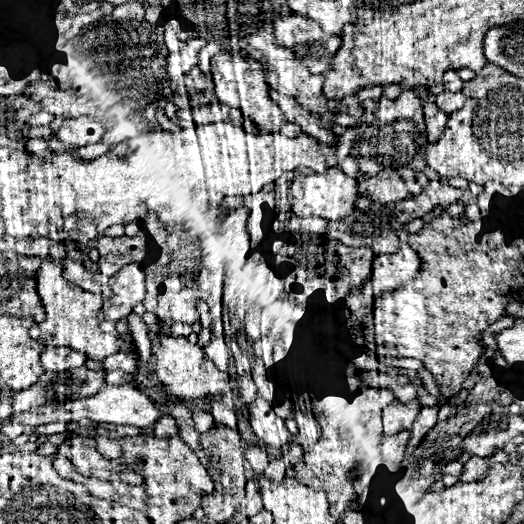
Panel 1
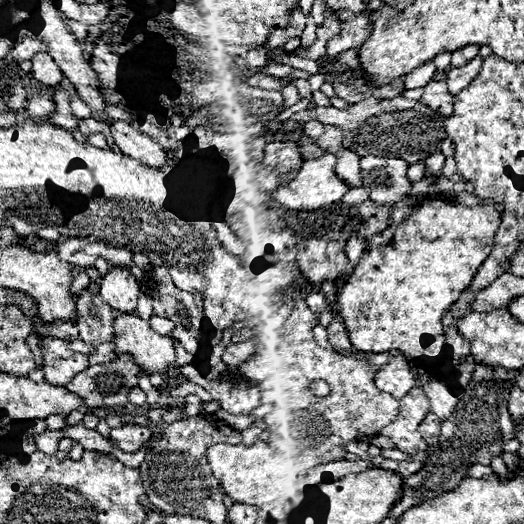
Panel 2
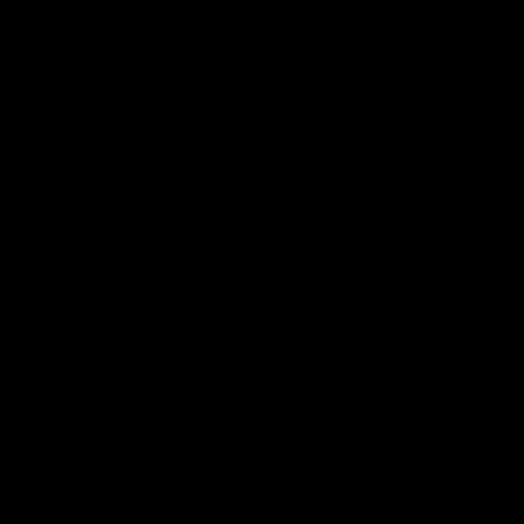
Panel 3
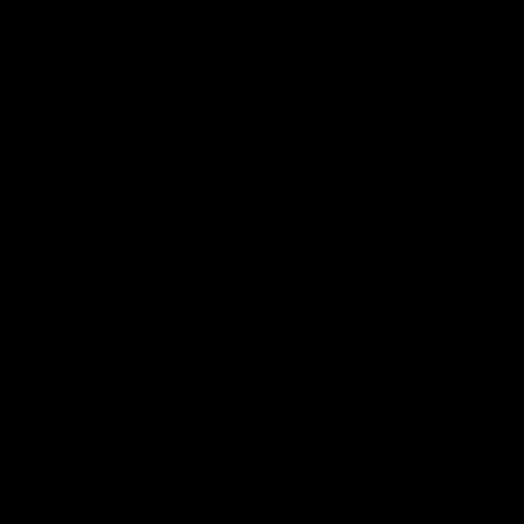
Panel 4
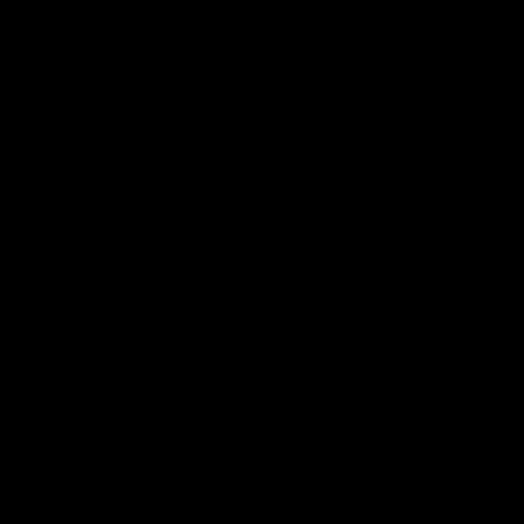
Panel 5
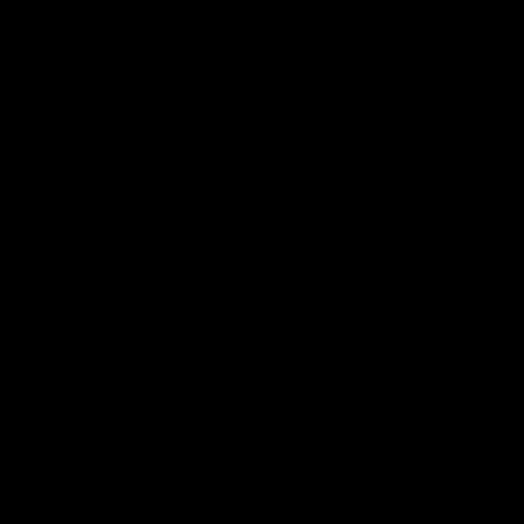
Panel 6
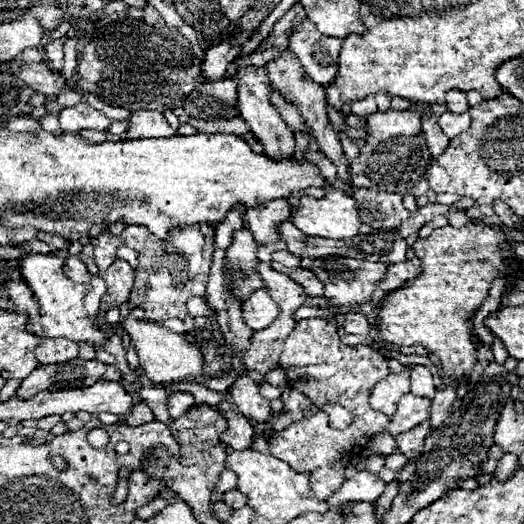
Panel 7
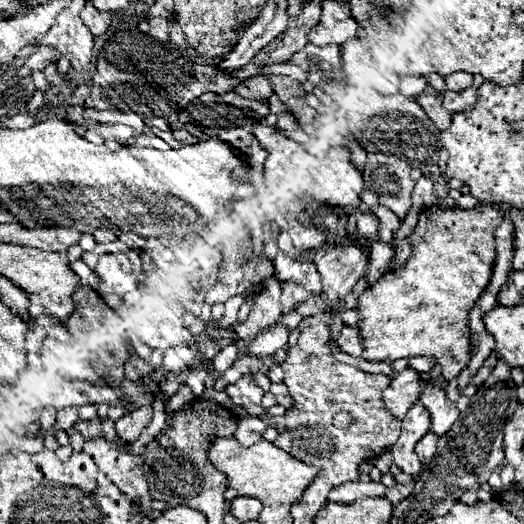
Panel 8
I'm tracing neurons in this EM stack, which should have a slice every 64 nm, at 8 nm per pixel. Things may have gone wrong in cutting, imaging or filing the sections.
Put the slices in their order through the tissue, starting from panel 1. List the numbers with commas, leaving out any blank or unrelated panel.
1, 7, 8, 2

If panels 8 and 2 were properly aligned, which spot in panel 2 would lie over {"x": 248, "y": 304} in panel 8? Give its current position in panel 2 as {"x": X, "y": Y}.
{"x": 242, "y": 329}

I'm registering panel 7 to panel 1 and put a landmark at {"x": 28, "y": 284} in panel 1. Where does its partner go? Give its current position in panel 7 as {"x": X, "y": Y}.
{"x": 23, "y": 275}

